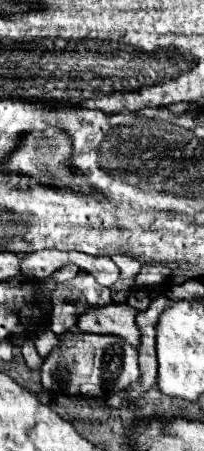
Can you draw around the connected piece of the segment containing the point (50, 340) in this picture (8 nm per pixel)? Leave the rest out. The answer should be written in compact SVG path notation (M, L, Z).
M51 330L41 332L41 334L35 336L35 346L37 346L37 352L39 352L41 358L47 358L57 344L59 344L59 340L57 340L57 336Z

